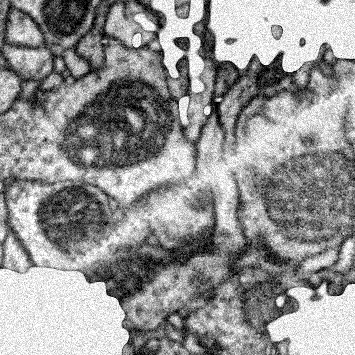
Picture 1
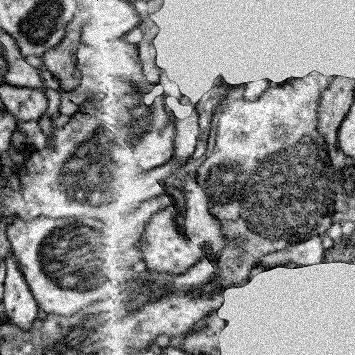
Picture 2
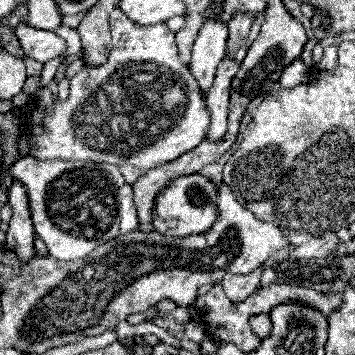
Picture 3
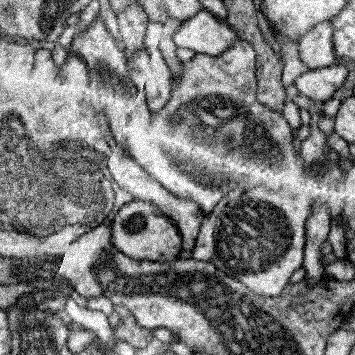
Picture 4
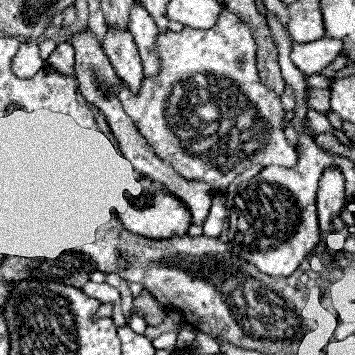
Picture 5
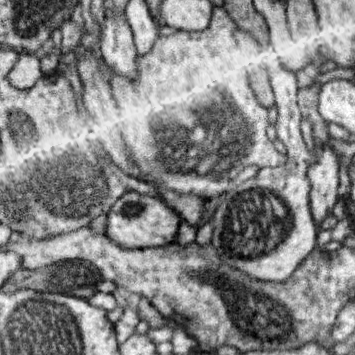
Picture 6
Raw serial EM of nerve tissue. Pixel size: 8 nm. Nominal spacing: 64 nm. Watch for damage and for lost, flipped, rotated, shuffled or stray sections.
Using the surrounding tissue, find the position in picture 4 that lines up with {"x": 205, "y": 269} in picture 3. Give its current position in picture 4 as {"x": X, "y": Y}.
{"x": 127, "y": 294}

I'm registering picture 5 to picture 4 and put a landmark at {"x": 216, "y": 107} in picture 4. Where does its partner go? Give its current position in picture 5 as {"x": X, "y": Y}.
{"x": 212, "y": 81}

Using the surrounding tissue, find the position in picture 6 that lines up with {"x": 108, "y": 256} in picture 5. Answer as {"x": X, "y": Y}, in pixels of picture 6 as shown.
{"x": 105, "y": 268}

